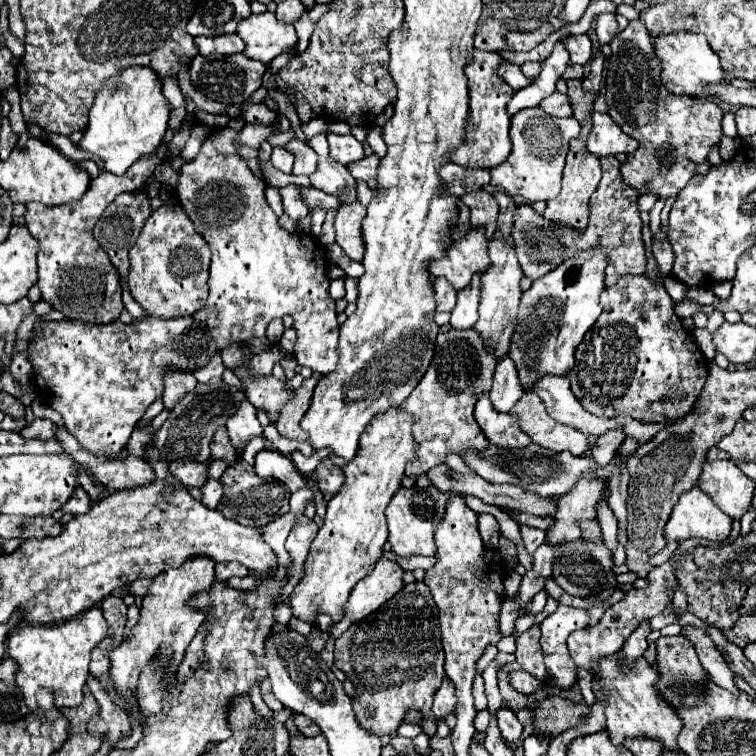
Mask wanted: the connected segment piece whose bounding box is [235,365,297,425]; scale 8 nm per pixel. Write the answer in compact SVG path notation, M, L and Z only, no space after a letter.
M239 367L235 369L235 375L245 381L245 393L247 393L247 399L257 407L257 409L263 409L267 411L269 415L269 421L271 425L275 425L281 417L281 411L283 411L283 405L287 401L291 401L291 397L297 393L297 389L289 389L289 381L281 381L273 375L269 377L249 377L249 367Z

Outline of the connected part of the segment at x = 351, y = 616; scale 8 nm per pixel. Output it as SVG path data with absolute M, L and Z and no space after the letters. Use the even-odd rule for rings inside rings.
M379 559L375 563L373 573L363 577L353 587L353 591L351 591L351 595L345 603L343 619L333 623L331 617L327 617L325 613L317 613L315 615L315 625L321 631L329 633L331 639L337 639L341 633L345 633L349 629L351 623L361 621L363 617L377 611L387 599L391 599L403 587L401 573L403 573L403 569L395 561Z

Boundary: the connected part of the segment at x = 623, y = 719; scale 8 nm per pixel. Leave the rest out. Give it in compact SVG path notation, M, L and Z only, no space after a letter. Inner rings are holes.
M605 657L599 663L599 675L601 683L593 689L597 699L605 701L605 717L607 717L607 731L611 735L611 741L615 747L623 747L625 739L635 739L635 737L645 737L645 739L655 739L661 741L667 751L679 751L677 737L683 729L683 721L679 721L679 715L665 705L661 695L653 689L653 683L657 679L655 669L639 657L627 673L621 673L619 667L615 665L617 657Z

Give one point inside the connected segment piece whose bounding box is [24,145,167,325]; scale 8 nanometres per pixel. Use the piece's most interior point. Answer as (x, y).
(75, 275)

